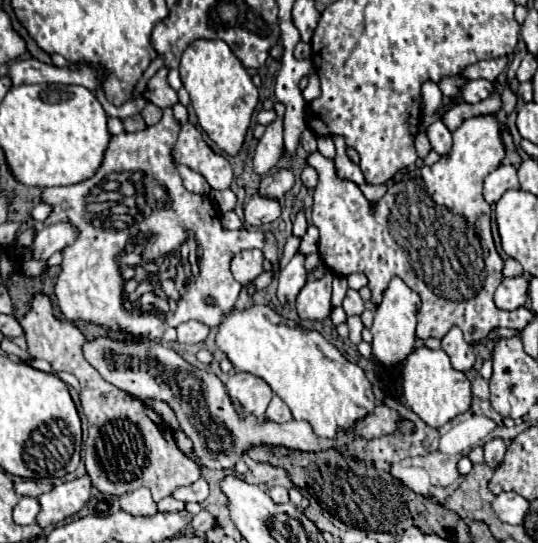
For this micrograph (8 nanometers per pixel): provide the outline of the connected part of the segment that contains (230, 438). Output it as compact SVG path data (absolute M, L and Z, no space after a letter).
M97 338L83 344L83 356L107 382L123 390L125 394L131 394L133 398L139 398L143 402L161 400L169 404L177 416L179 430L185 432L187 438L193 442L193 454L197 456L197 464L211 470L217 470L217 462L221 458L227 456L233 462L233 458L241 458L251 446L285 446L303 452L319 452L327 448L341 450L345 444L349 444L349 438L371 440L391 434L395 430L413 430L411 422L399 422L397 412L383 404L377 406L373 414L357 422L351 432L339 434L337 440L325 440L315 436L309 422L291 420L285 424L277 424L267 418L257 418L229 398L223 382L213 372L191 366L175 350L165 348L153 340Z

